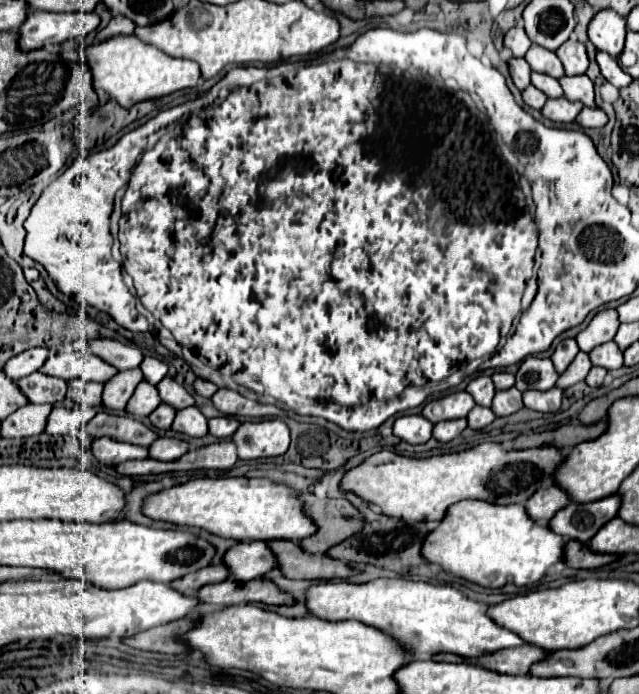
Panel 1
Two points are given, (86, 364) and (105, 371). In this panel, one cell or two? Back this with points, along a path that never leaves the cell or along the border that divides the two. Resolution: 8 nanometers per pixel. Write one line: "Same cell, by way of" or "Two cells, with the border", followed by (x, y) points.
Same cell, by way of (96, 371)

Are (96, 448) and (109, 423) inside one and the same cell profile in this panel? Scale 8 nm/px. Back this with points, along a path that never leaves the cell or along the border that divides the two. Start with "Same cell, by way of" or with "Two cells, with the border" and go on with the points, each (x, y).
Two cells, with the border (95, 439), (109, 437), (113, 440), (118, 440), (119, 442), (126, 442), (127, 444), (148, 447)

